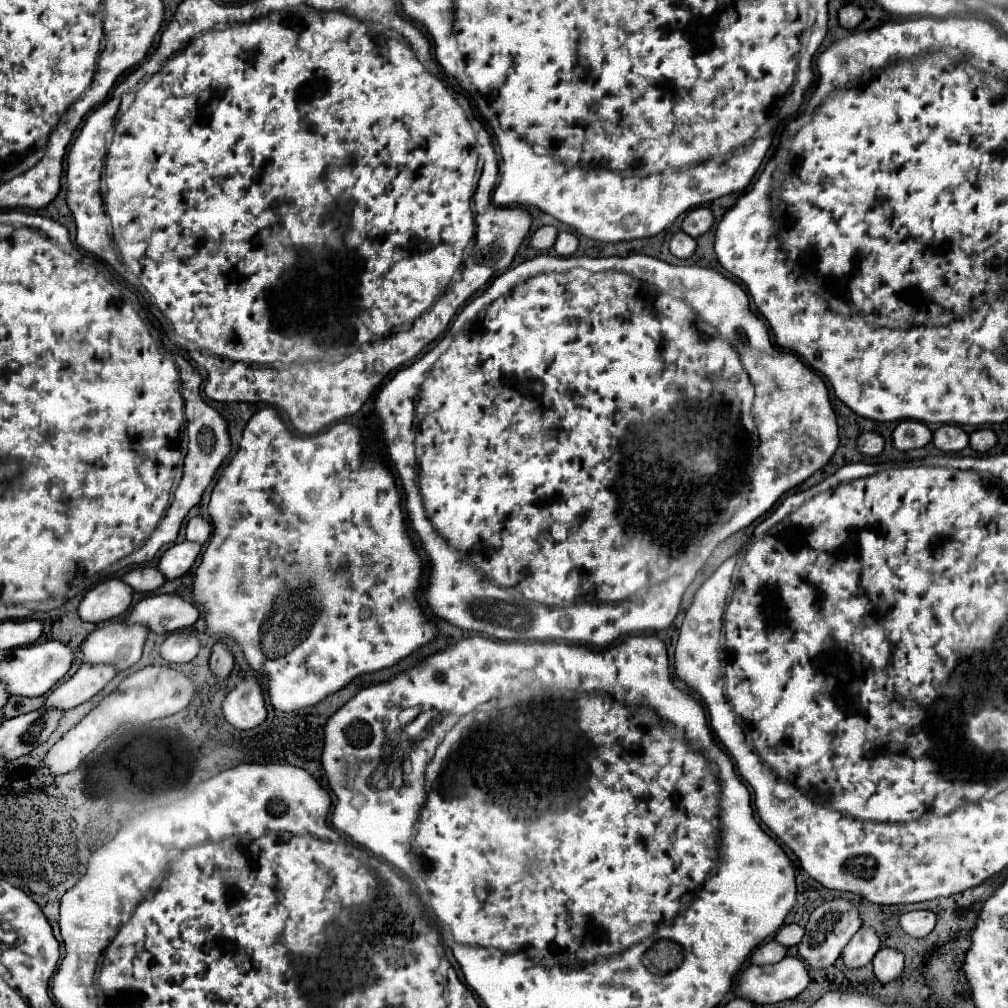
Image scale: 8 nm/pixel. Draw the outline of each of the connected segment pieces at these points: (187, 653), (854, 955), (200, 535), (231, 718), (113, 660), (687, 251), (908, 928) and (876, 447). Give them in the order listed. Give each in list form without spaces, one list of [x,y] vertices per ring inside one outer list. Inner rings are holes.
[[[178,631],[170,633],[168,639],[160,647],[160,657],[166,663],[188,663],[198,655],[200,641],[194,633],[190,631]]]
[[[860,927],[860,931],[844,947],[842,961],[848,969],[858,969],[864,967],[868,961],[872,961],[878,949],[880,949],[880,939],[874,933],[874,929]]]
[[[198,515],[198,517],[192,517],[188,521],[188,527],[186,527],[186,539],[188,541],[196,541],[196,543],[204,545],[208,541],[210,533],[212,533],[212,525],[206,517]]]
[[[258,679],[240,681],[224,699],[224,717],[236,729],[254,729],[266,719],[262,685]]]
[[[108,621],[80,643],[82,663],[114,665],[116,671],[130,669],[140,659],[146,637],[144,627],[124,627],[118,621]]]
[[[680,231],[672,237],[672,241],[670,241],[670,253],[672,255],[676,255],[680,259],[688,259],[694,251],[696,251],[696,239],[694,237],[686,235],[684,231]]]
[[[910,911],[900,917],[900,927],[910,937],[926,937],[936,925],[936,915],[932,911]]]
[[[870,431],[870,433],[862,433],[862,435],[858,437],[858,451],[860,451],[862,455],[876,457],[876,455],[882,453],[882,449],[884,449],[884,439],[882,439],[880,433]]]

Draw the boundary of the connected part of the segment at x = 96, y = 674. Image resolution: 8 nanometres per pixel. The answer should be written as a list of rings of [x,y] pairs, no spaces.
[[[80,667],[72,679],[62,683],[48,695],[44,707],[68,711],[92,699],[114,675],[116,671],[112,671],[112,667]]]

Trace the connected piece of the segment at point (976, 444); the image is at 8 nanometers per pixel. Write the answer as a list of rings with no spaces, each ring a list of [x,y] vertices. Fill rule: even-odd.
[[[976,429],[974,433],[970,433],[970,447],[978,453],[986,453],[996,445],[998,437],[992,429]]]

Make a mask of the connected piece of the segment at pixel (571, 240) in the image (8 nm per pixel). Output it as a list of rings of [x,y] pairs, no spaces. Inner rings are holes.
[[[562,231],[554,243],[554,249],[562,257],[570,257],[578,249],[578,239],[570,231]]]

